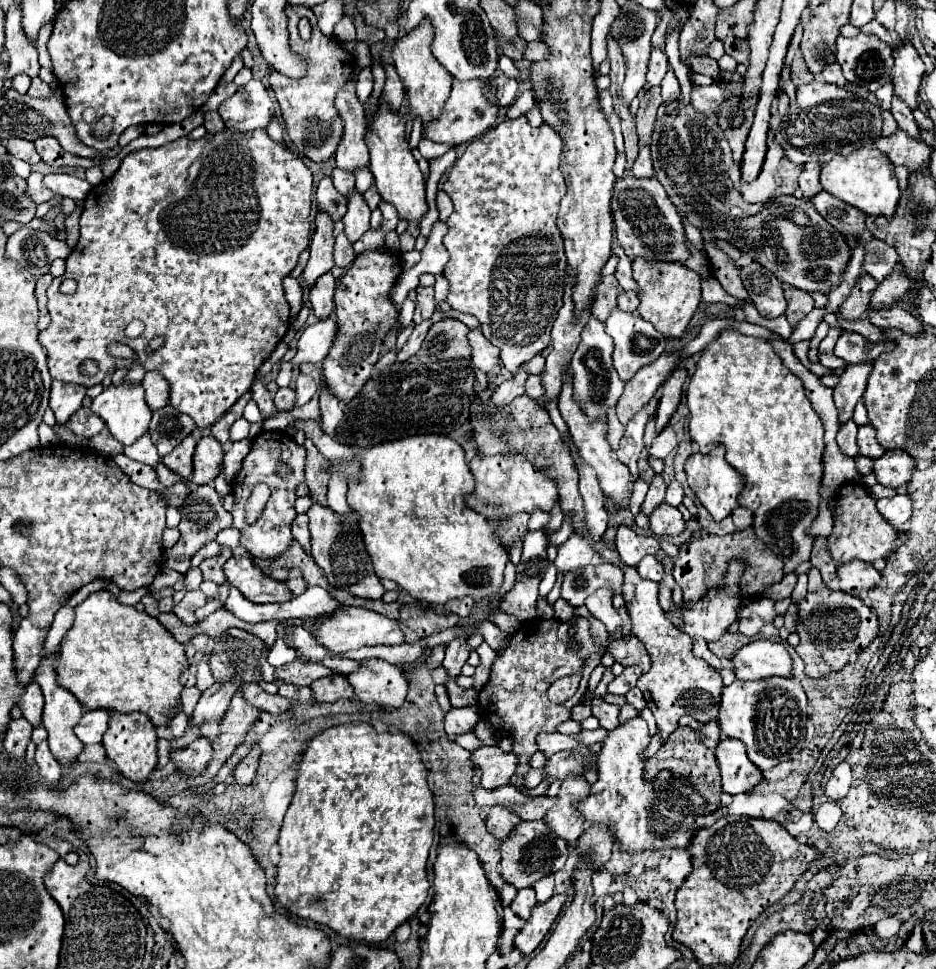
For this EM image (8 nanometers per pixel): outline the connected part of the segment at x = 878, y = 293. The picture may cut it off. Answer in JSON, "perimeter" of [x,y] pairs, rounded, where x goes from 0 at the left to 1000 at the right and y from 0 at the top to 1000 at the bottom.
{"perimeter":[[[959,271],[951,282],[951,286],[947,286],[947,290],[942,290],[934,300],[934,307],[929,311],[929,321],[942,321],[959,315],[959,311],[970,302],[972,296],[974,296],[972,288],[968,286],[964,273]]]}

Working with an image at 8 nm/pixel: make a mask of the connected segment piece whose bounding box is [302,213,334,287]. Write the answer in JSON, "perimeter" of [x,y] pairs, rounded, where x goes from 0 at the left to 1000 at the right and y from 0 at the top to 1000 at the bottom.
{"perimeter":[[[348,220],[338,222],[338,240],[331,251],[331,267],[323,280],[323,286],[327,288],[329,296],[335,294],[344,282],[350,282],[357,276],[355,267],[355,255],[357,255],[357,245],[355,245],[357,230]]]}

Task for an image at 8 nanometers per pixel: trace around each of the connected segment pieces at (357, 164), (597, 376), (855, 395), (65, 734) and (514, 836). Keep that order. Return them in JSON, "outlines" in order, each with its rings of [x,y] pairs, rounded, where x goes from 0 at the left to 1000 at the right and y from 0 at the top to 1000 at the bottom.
{"outlines":[[[[380,69],[376,82],[368,88],[368,92],[361,94],[359,100],[359,110],[368,123],[368,139],[365,146],[359,154],[359,172],[380,179],[382,174],[393,172],[393,150],[391,150],[391,133],[393,133],[393,125],[389,121],[389,110],[380,100],[380,92],[378,92],[378,84],[382,77],[385,69]]],[[[630,327],[622,342],[620,356],[611,368],[611,393],[613,393],[613,412],[618,414],[622,426],[626,426],[632,434],[645,434],[650,437],[650,422],[658,420],[660,410],[665,410],[667,393],[660,389],[656,377],[654,377],[654,364],[656,364],[656,352],[647,344],[645,333],[641,333],[637,327]]],[[[921,373],[921,377],[906,377],[897,387],[897,395],[891,399],[891,416],[897,428],[897,437],[904,437],[915,416],[921,412],[927,395],[927,387],[932,383],[934,373]]],[[[60,676],[47,680],[47,682],[43,684],[41,692],[38,692],[38,705],[43,707],[43,711],[45,711],[45,715],[47,715],[47,721],[49,721],[45,746],[47,746],[49,754],[51,754],[51,769],[53,769],[56,779],[62,783],[64,789],[77,792],[77,789],[83,785],[83,779],[90,775],[90,767],[83,765],[83,761],[81,761],[81,756],[79,756],[79,748],[83,748],[83,744],[88,742],[90,730],[83,728],[83,721],[81,721],[73,711],[66,711],[66,709],[60,705],[58,682],[60,682]]],[[[564,847],[549,853],[545,864],[536,870],[536,889],[534,889],[534,901],[541,911],[549,913],[551,917],[568,915],[571,909],[594,901],[603,895],[607,884],[605,868],[598,864],[592,864],[590,858],[583,853],[581,847]]]]}

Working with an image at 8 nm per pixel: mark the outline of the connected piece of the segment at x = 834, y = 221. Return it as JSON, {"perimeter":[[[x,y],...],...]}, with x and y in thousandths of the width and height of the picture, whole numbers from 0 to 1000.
{"perimeter":[[[876,197],[868,207],[870,207],[874,220],[889,234],[893,234],[897,240],[917,245],[925,236],[925,222],[917,220],[917,216],[912,216],[910,212],[904,212],[902,207],[893,205],[891,201],[887,201],[882,197]]]}

